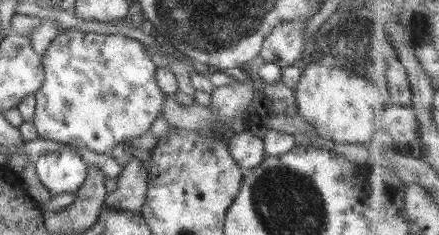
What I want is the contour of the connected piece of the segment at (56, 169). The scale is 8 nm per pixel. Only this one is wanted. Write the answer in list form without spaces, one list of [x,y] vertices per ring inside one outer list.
[[[74,147],[58,149],[33,159],[40,184],[51,194],[74,193],[85,179],[87,164]]]

